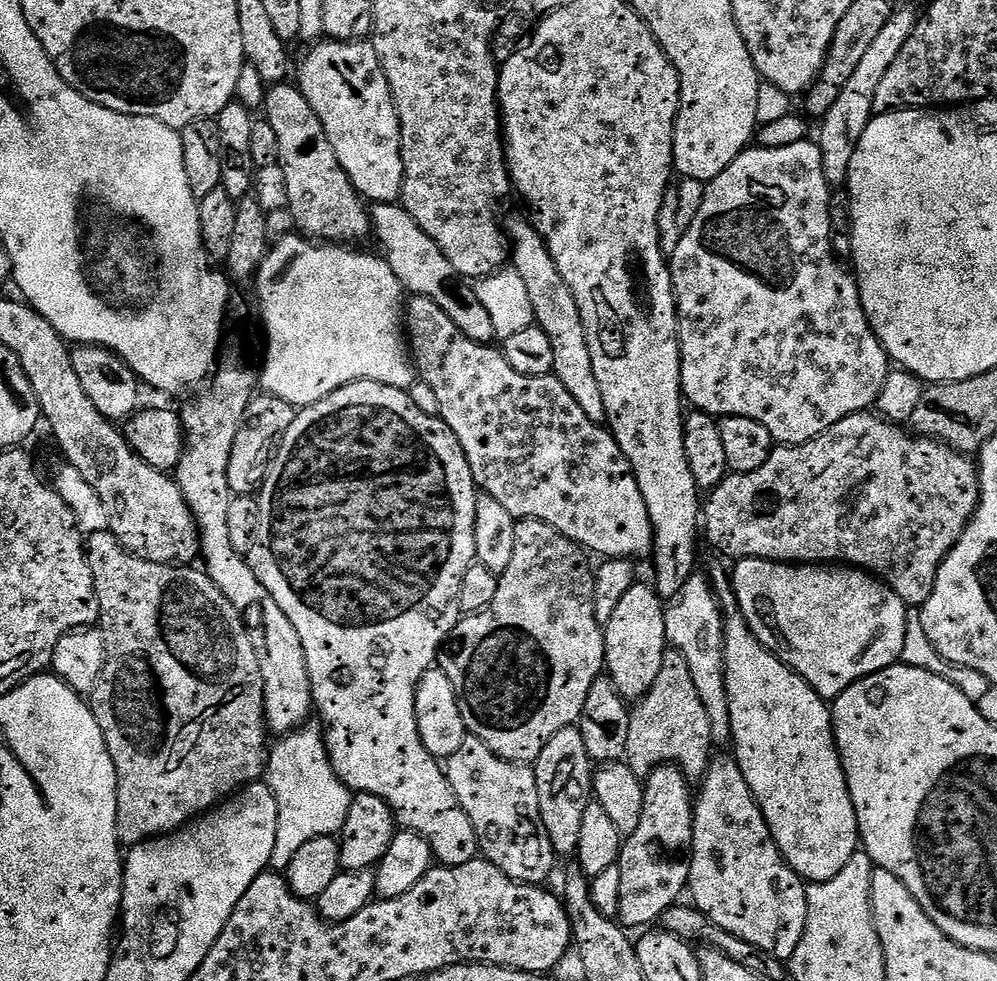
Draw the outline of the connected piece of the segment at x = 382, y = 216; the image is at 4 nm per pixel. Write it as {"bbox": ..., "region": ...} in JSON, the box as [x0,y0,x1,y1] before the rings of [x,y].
{"bbox":[370,203,496,345],"region":[[[399,203],[372,204],[370,215],[372,231],[376,238],[380,238],[381,246],[388,251],[388,265],[400,280],[401,288],[412,296],[425,296],[438,302],[438,306],[442,306],[442,310],[450,314],[454,326],[458,326],[458,330],[462,330],[466,338],[479,344],[491,345],[496,340],[496,330],[489,311],[486,306],[482,306],[475,287],[461,276],[454,262],[450,262],[450,258],[442,254],[434,238],[430,238],[430,234],[426,234],[426,230],[422,230],[422,226],[418,226],[418,222],[414,222],[414,218],[410,218],[408,211]]]}

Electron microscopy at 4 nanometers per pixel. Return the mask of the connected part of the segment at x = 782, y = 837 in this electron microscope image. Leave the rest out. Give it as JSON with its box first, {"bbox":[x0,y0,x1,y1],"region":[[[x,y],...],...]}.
{"bbox":[724,610,860,884],"region":[[[732,610],[732,613],[729,611],[724,616],[724,634],[725,686],[729,698],[730,720],[732,722],[731,743],[734,747],[736,746],[736,749],[734,749],[736,761],[750,786],[752,796],[756,799],[756,805],[762,810],[764,821],[768,824],[768,829],[778,846],[778,850],[784,855],[784,861],[795,870],[801,880],[821,884],[830,878],[834,878],[834,874],[840,873],[842,866],[846,866],[846,862],[850,862],[850,858],[854,858],[860,844],[860,831],[858,830],[858,818],[854,810],[854,802],[850,798],[846,774],[840,761],[840,749],[836,746],[836,736],[832,733],[831,707],[793,668],[783,664],[769,648],[762,646],[762,642],[758,642],[758,638],[748,629],[744,615],[739,610]]]}

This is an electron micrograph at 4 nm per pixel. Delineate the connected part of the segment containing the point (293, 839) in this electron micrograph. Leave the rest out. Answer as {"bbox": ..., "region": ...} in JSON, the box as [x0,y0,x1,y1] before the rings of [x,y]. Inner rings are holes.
{"bbox":[266,726,352,870],"region":[[[305,726],[287,733],[281,740],[284,741],[268,753],[266,773],[266,783],[271,786],[278,802],[278,834],[274,838],[271,862],[271,867],[276,870],[286,870],[290,866],[290,858],[294,858],[306,842],[319,836],[336,836],[352,805],[349,788],[332,769],[328,746],[321,733],[319,736],[312,726]]]}

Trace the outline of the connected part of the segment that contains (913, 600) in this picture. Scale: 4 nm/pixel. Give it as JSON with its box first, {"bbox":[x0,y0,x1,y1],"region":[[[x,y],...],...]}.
{"bbox":[702,411,980,606],"region":[[[875,411],[856,412],[853,416],[842,418],[842,422],[838,422],[834,426],[830,426],[830,430],[826,430],[822,434],[818,434],[818,438],[814,438],[805,444],[789,444],[787,446],[773,447],[770,458],[766,458],[766,462],[762,462],[762,466],[758,466],[758,470],[750,470],[749,472],[732,472],[729,474],[719,486],[707,493],[706,499],[702,504],[702,528],[706,533],[706,540],[713,544],[720,552],[725,552],[731,558],[751,558],[753,560],[778,560],[781,562],[847,562],[849,565],[862,568],[866,572],[871,572],[878,580],[883,580],[890,590],[894,590],[894,594],[898,594],[898,598],[902,598],[905,604],[909,606],[922,606],[930,598],[930,594],[934,590],[934,582],[938,578],[938,570],[940,564],[950,554],[950,550],[962,538],[962,534],[966,530],[966,526],[972,520],[973,514],[980,506],[980,474],[977,465],[974,463],[971,455],[956,451],[949,444],[941,442],[939,439],[922,436],[919,434],[911,434],[908,436],[909,429],[901,426],[899,423],[884,419],[883,416]]]}

